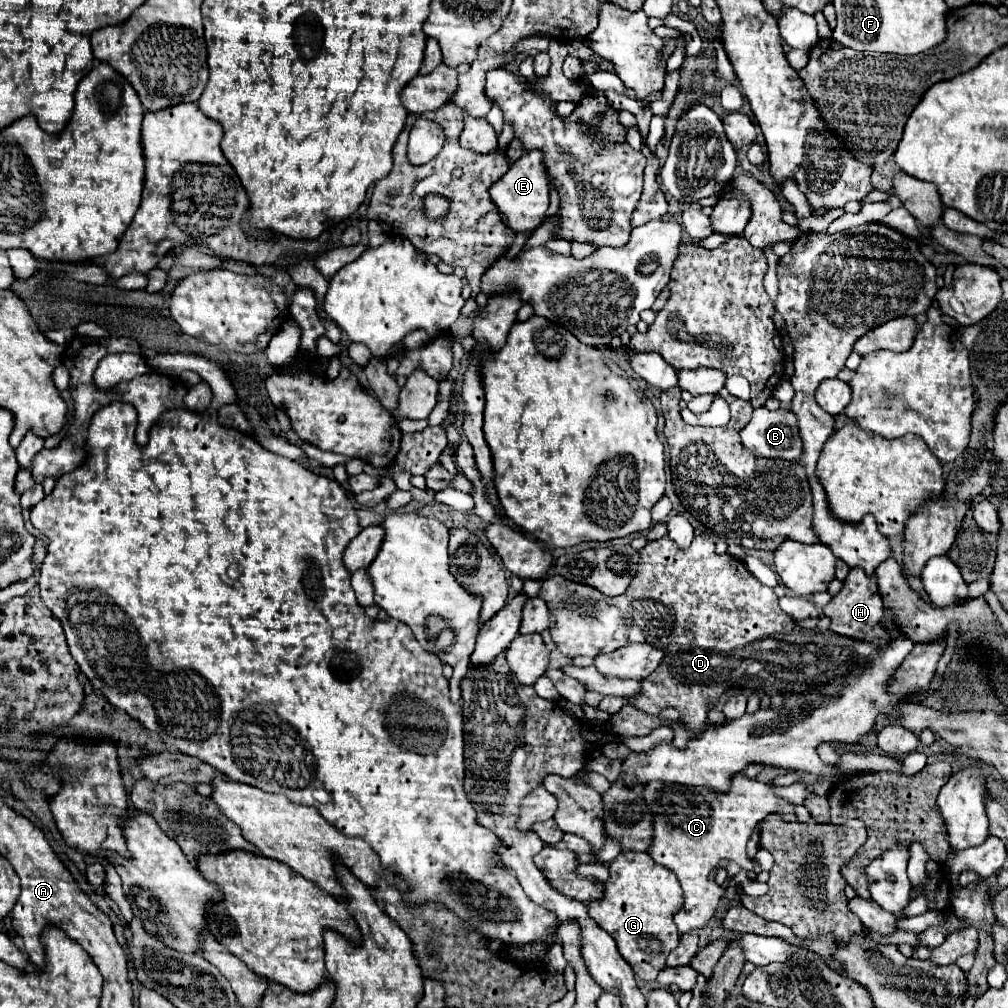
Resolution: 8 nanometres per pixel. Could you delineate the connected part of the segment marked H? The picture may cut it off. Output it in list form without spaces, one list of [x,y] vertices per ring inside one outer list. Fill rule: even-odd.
[[[853,567],[843,581],[843,589],[823,607],[823,615],[831,617],[831,629],[839,635],[847,635],[853,639],[863,639],[863,641],[873,641],[879,645],[889,643],[889,635],[881,627],[883,619],[883,601],[877,589],[877,579],[875,575],[867,575],[863,569]]]

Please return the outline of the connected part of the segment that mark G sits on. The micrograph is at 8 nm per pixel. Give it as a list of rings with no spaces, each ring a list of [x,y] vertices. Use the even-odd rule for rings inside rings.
[[[619,853],[609,863],[609,873],[605,897],[588,905],[589,917],[615,939],[619,953],[639,979],[655,981],[657,973],[665,967],[669,951],[675,949],[679,941],[673,913],[679,911],[683,903],[683,889],[677,877],[663,865],[657,865],[649,853]]]

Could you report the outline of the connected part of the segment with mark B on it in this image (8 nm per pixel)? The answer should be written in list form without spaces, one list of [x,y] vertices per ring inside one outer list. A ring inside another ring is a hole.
[[[759,407],[741,429],[741,445],[759,457],[797,459],[801,455],[797,419],[789,409],[769,411]]]

